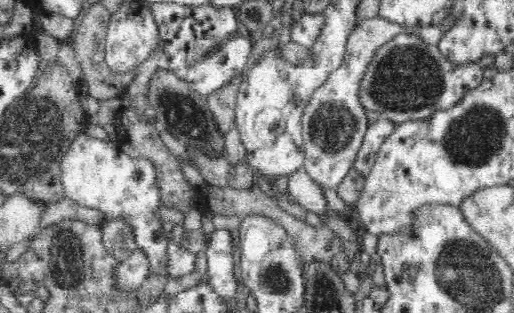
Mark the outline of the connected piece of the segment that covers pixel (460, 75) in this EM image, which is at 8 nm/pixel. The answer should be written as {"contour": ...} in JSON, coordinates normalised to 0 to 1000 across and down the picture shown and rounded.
{"contour":[[[784,93],[726,160],[726,185],[710,211],[696,265],[696,313],[710,351],[735,358],[761,393],[815,387],[842,358],[874,348],[909,281],[936,262],[940,220],[918,192],[889,204],[856,163],[852,141],[825,128],[811,102]]]}

